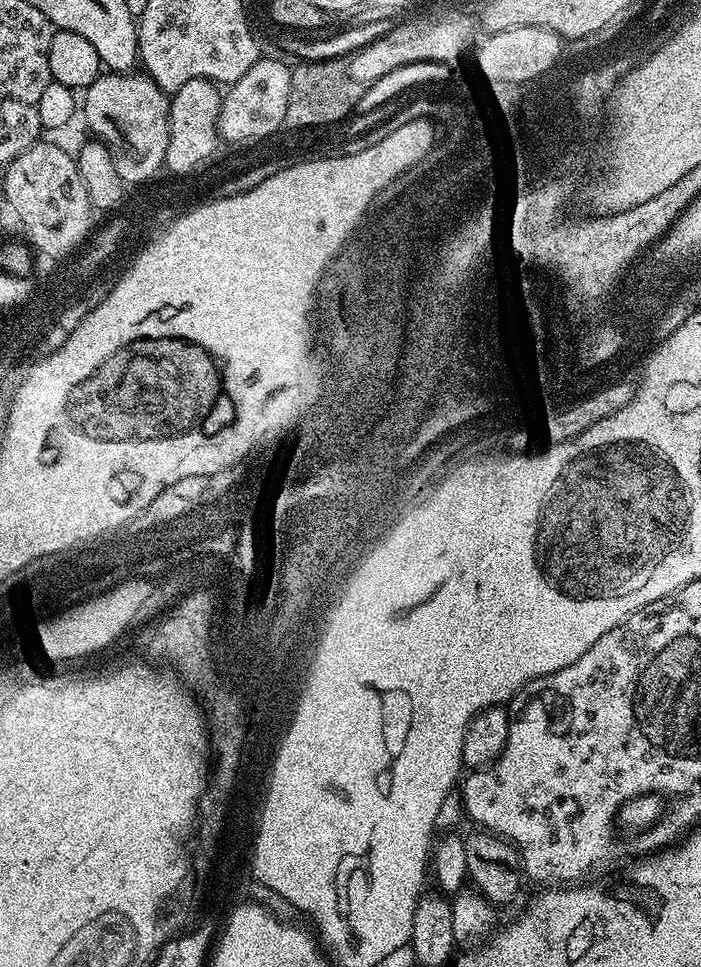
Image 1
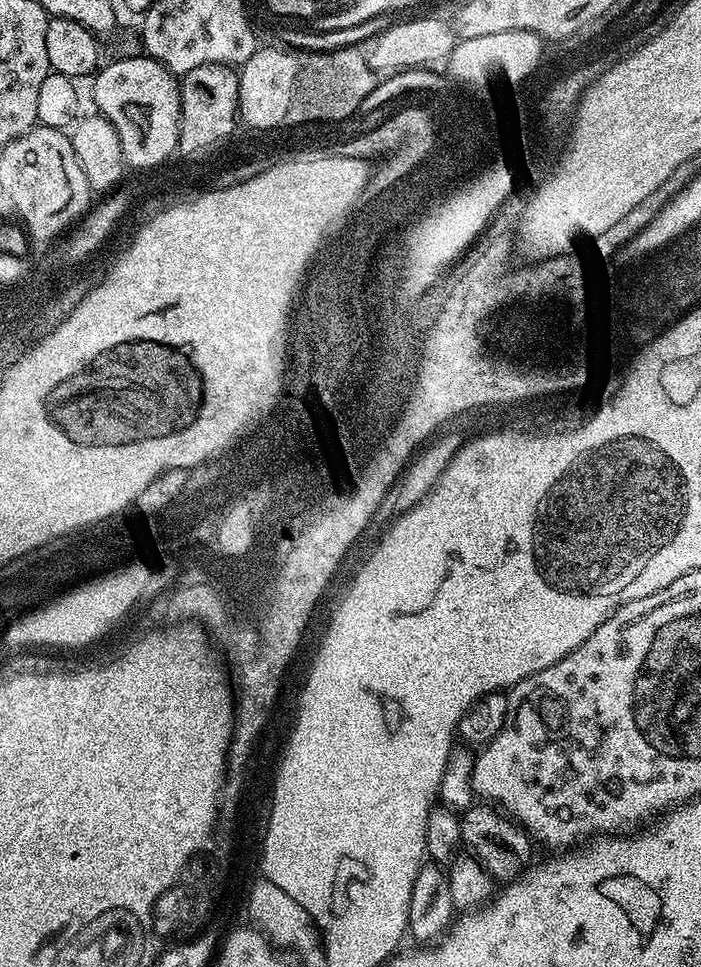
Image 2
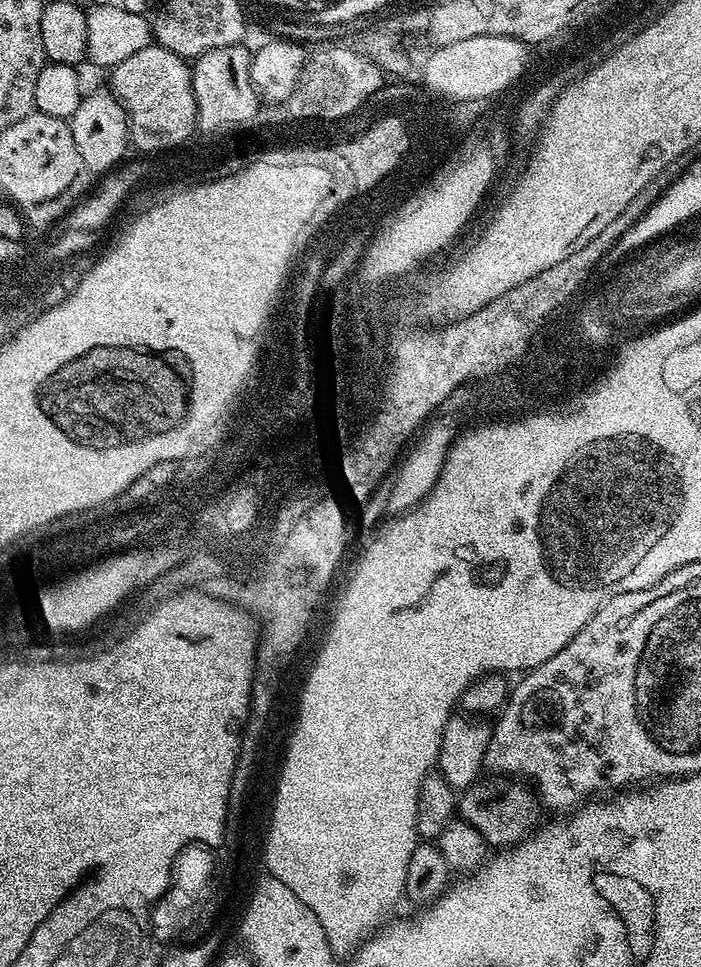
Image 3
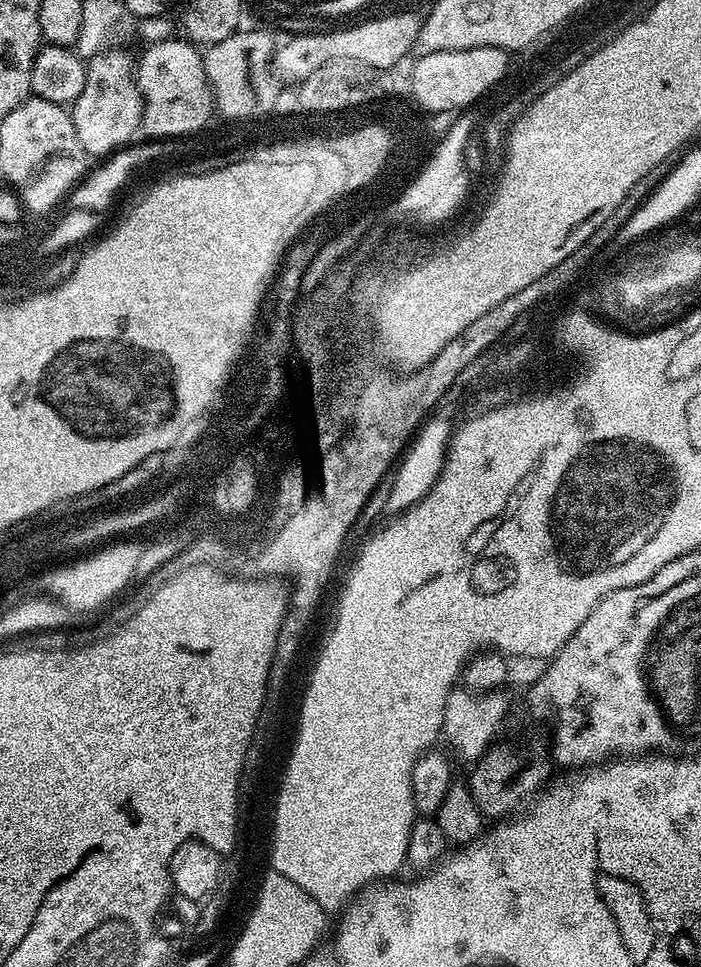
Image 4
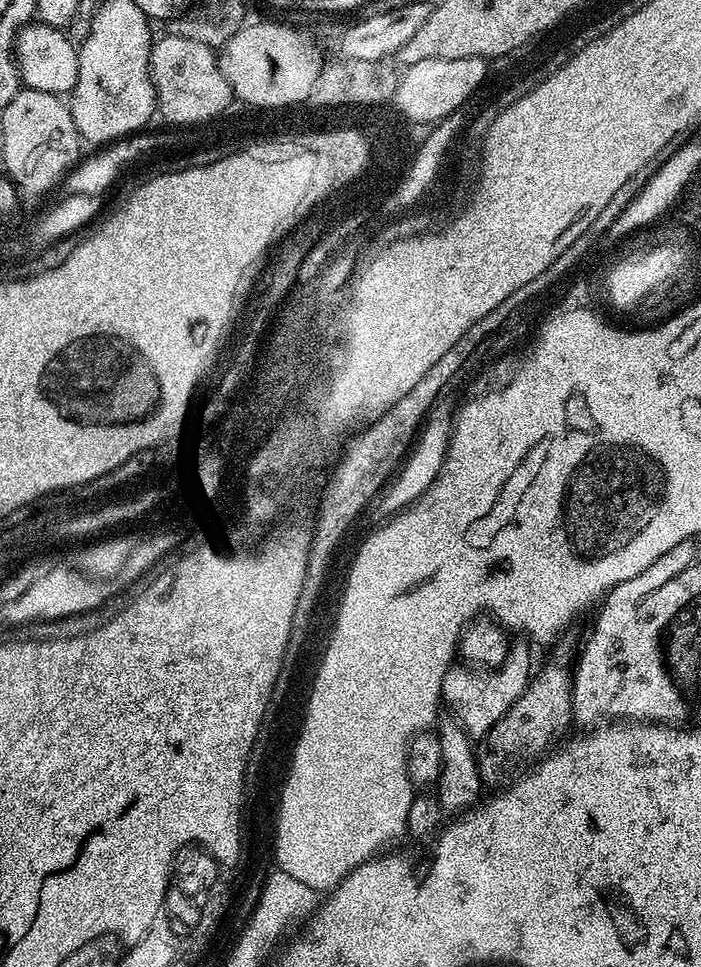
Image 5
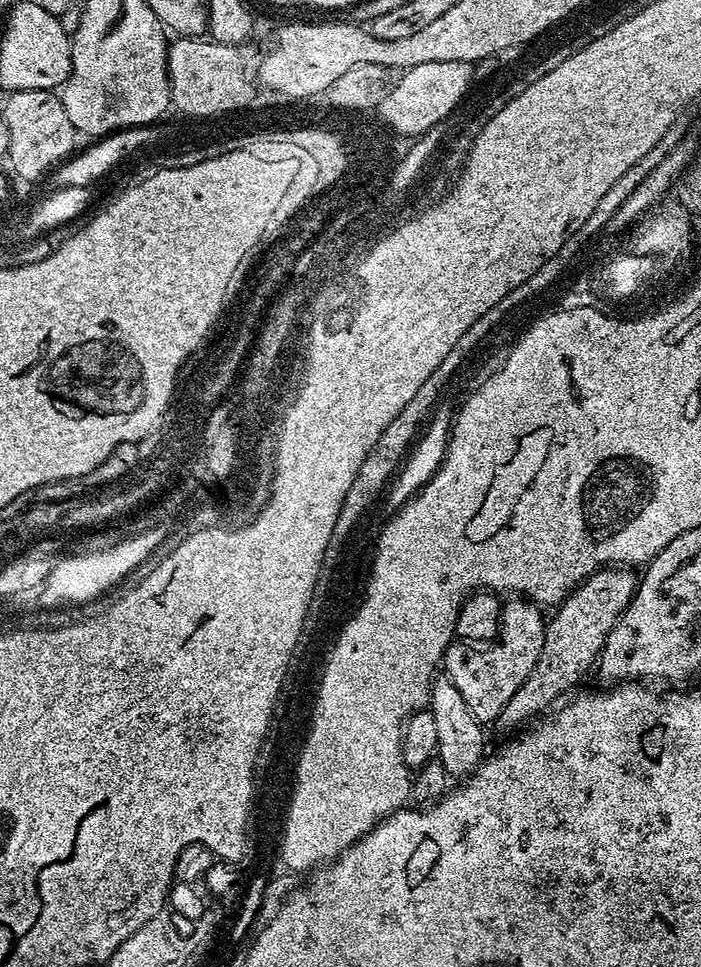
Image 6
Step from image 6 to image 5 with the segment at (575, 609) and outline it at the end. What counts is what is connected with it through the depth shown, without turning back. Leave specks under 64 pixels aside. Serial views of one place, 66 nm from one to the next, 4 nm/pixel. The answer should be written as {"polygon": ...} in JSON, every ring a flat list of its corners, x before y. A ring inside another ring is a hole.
{"polygon":[[564,648,560,652,560,660,568,664,548,664,544,669,537,671,532,679,528,681,528,689,506,710,498,722,488,731,486,743,488,752,496,760,479,761,480,783,492,787,492,790,499,789,509,783,512,771,516,764,527,765,537,758,543,757,553,747,556,732,564,732,568,724,573,723,572,718,572,674,573,669,569,667,574,660,574,652],[536,756,536,757,535,757],[533,759,533,760,532,760],[527,760,532,760,528,761],[500,784,500,785,499,785]]}

